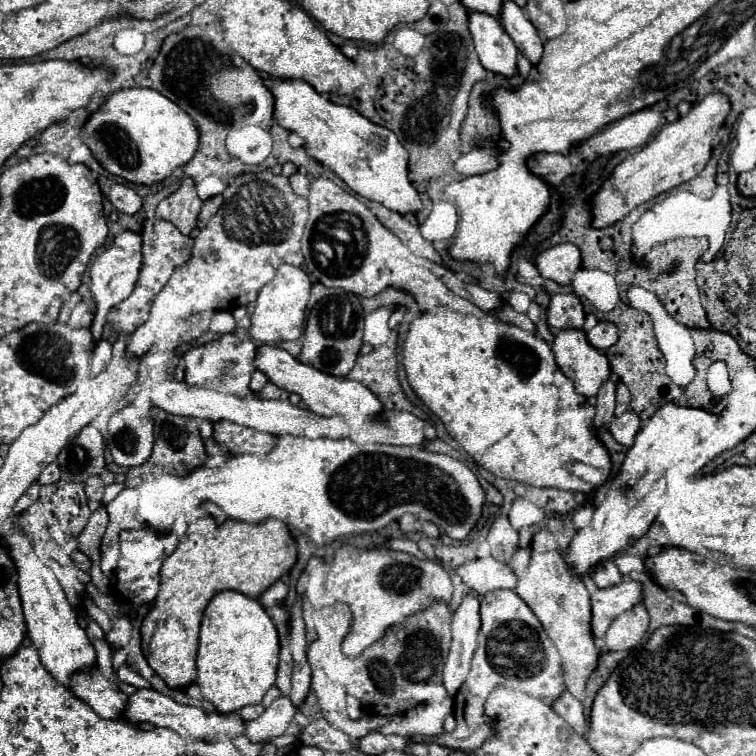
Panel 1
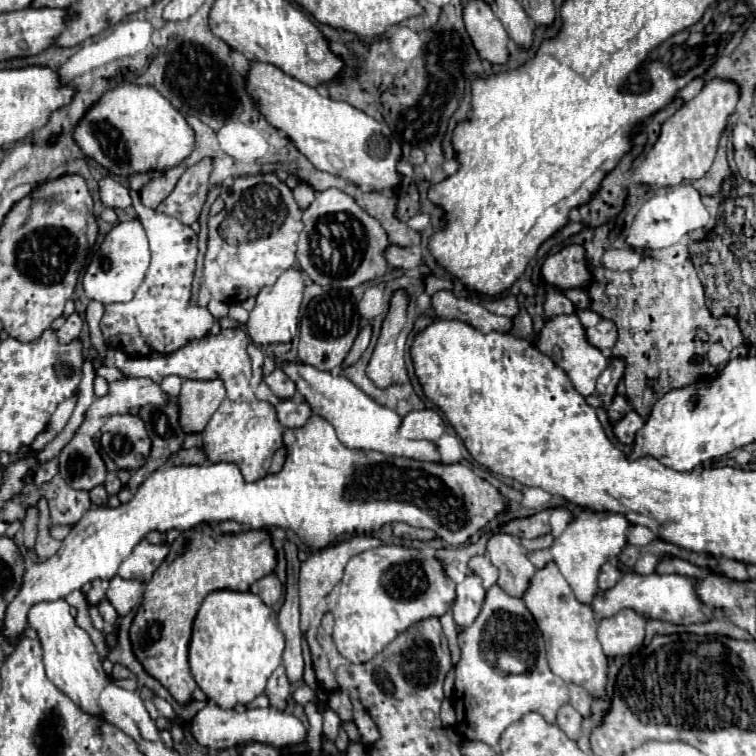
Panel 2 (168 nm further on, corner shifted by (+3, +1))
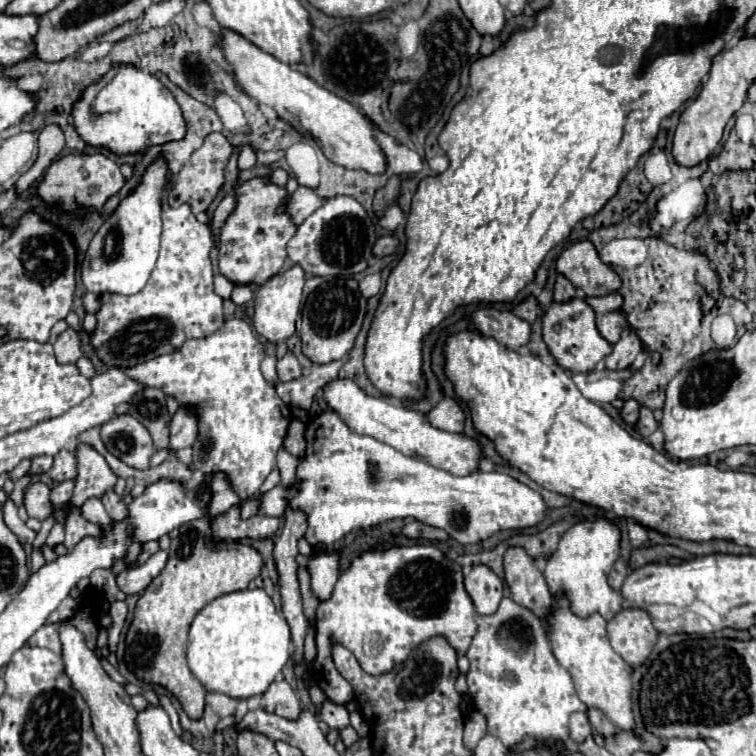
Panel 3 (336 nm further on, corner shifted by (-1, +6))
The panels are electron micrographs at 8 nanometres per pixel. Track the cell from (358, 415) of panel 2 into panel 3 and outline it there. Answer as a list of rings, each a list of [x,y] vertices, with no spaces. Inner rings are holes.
[[[337,378],[325,384],[323,388],[325,402],[339,414],[339,418],[349,426],[351,432],[361,436],[371,436],[383,444],[393,446],[405,456],[413,456],[417,460],[429,462],[435,468],[453,472],[455,476],[465,476],[477,470],[477,460],[481,458],[481,448],[475,440],[463,434],[451,434],[433,428],[421,412],[405,408],[401,402],[389,402],[383,398],[375,398],[365,394],[353,380]]]

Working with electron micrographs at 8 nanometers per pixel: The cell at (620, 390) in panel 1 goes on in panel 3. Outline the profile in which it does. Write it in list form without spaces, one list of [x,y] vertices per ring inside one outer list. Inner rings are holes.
[[[633,398],[625,400],[625,404],[623,404],[623,408],[621,408],[621,416],[623,416],[623,420],[625,420],[627,424],[635,426],[637,416],[639,416],[639,402],[633,400]]]

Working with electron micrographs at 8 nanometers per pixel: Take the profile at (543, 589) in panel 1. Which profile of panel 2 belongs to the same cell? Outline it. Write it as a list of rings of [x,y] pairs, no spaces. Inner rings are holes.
[[[547,563],[529,581],[529,589],[523,595],[523,603],[533,613],[537,627],[543,633],[547,661],[555,675],[565,683],[575,683],[583,687],[593,699],[603,699],[607,695],[607,669],[609,659],[605,657],[601,643],[597,641],[597,617],[589,605],[575,599],[571,587],[561,577],[555,563]]]

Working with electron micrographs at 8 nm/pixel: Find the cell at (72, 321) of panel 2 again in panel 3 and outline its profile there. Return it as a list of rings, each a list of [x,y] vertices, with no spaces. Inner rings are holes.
[[[67,328],[63,334],[59,334],[55,346],[55,356],[61,364],[67,362],[77,362],[81,358],[81,346],[79,346],[79,336],[73,328]]]

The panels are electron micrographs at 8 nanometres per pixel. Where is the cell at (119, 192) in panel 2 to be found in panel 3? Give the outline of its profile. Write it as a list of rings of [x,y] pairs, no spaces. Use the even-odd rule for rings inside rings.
[[[71,154],[71,156],[57,160],[55,164],[51,164],[45,178],[41,180],[41,184],[37,188],[33,188],[33,192],[39,194],[49,204],[59,202],[65,210],[75,212],[75,210],[79,210],[79,206],[85,206],[89,210],[101,208],[123,186],[125,186],[125,178],[121,176],[119,166],[113,160],[109,160],[107,156],[103,156],[103,154],[93,154],[93,156]]]

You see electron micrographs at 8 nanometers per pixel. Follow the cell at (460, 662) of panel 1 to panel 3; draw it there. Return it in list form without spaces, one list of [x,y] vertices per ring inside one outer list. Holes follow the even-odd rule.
[[[473,566],[465,574],[465,590],[473,600],[475,610],[497,610],[503,596],[501,578],[487,566]]]

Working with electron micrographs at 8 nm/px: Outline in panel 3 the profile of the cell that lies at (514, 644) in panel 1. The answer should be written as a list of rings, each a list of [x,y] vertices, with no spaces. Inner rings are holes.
[[[503,598],[497,612],[489,616],[477,616],[477,634],[473,636],[473,642],[467,650],[467,658],[471,664],[467,672],[469,696],[477,712],[481,712],[487,720],[487,734],[497,736],[505,746],[517,744],[527,734],[541,740],[567,740],[569,716],[587,708],[577,698],[569,672],[565,672],[565,668],[561,668],[553,656],[543,620],[511,598]]]

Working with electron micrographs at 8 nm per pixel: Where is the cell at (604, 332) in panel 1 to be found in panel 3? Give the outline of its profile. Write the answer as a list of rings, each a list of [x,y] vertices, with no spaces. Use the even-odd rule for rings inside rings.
[[[607,312],[597,320],[597,330],[609,344],[615,344],[625,328],[627,328],[627,320],[621,312]]]

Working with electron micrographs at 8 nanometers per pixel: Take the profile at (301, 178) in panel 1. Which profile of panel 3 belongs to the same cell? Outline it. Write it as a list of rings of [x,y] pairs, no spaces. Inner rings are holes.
[[[299,186],[299,188],[291,194],[289,212],[291,212],[295,224],[301,224],[301,220],[305,220],[309,214],[313,214],[321,204],[323,204],[323,198],[319,198],[313,188]]]

